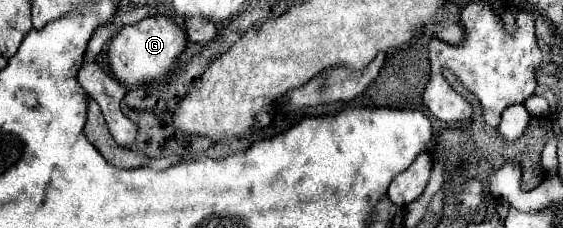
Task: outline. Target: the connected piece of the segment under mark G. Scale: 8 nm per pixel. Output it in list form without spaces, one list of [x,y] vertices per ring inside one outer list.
[[[147,17],[137,25],[125,25],[111,39],[107,57],[113,75],[127,87],[137,87],[145,81],[163,81],[173,71],[177,57],[187,45],[185,31],[165,17]]]

